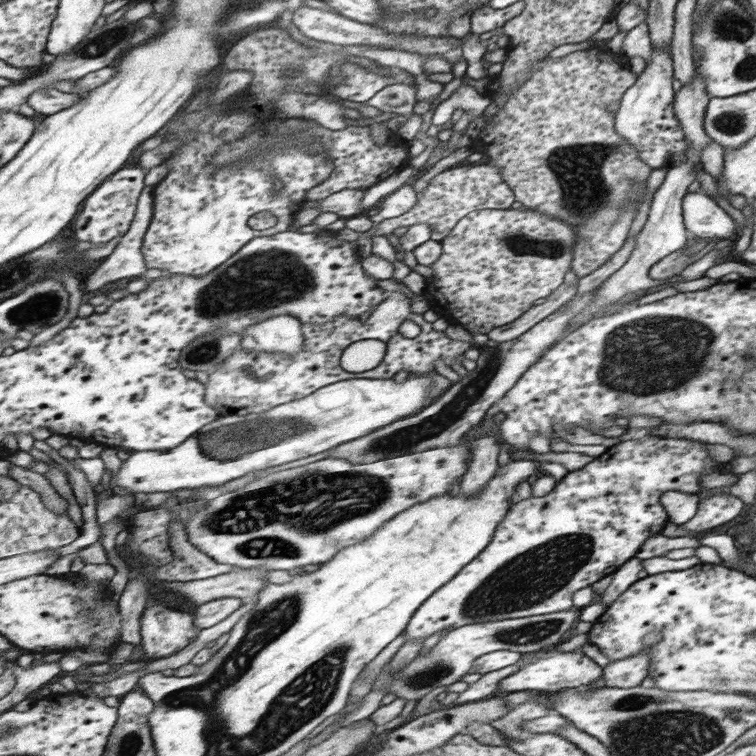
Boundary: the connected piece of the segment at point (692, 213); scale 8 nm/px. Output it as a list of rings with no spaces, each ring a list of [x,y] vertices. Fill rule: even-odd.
[[[700,190],[683,196],[681,212],[684,229],[697,238],[734,239],[733,220]]]

